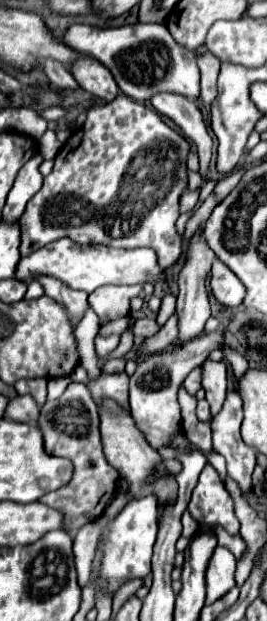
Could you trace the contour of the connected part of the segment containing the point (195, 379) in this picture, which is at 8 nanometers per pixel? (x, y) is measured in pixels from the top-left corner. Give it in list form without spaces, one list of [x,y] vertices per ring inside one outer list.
[[[201,367],[195,368],[189,375],[186,377],[183,382],[183,386],[187,389],[187,392],[191,395],[195,395],[196,392],[201,389],[202,381],[202,369]]]

